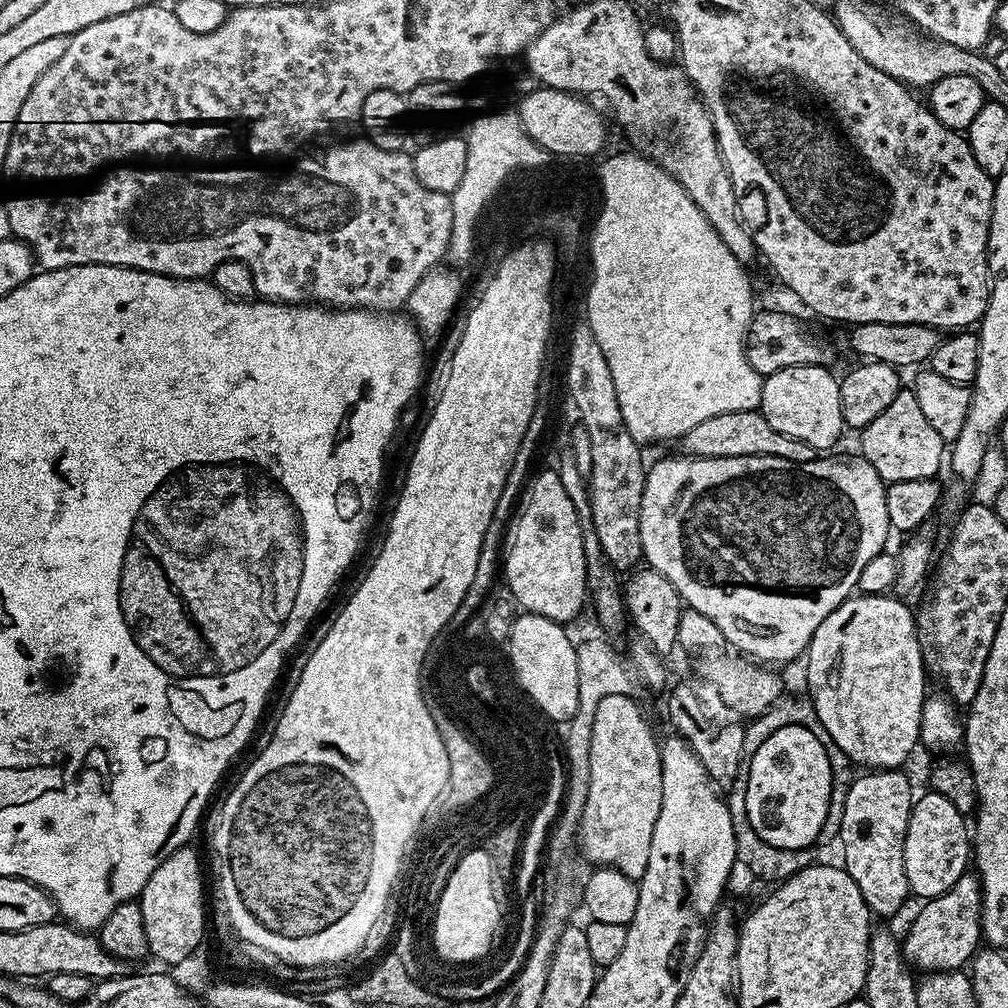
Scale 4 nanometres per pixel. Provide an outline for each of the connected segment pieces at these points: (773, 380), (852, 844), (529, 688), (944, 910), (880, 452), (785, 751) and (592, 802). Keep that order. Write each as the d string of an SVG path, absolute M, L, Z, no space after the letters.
M795 364L763 377L758 411L786 438L798 438L806 446L823 450L832 448L846 432L842 418L840 380L827 372L824 364Z
M904 770L865 771L855 777L846 794L838 837L838 845L844 851L842 866L858 882L858 890L862 890L873 917L892 916L910 900L904 843L913 803L914 791Z
M520 614L517 615L512 622L512 632L509 634L506 643L506 649L508 649L509 654L512 655L512 668L516 671L516 673L514 673L516 683L523 688L524 695L527 696L528 699L531 700L532 703L535 704L536 707L548 717L549 721L552 722L556 722L556 720L568 722L578 710L578 664L575 662L576 644L574 643L574 640L571 640L571 638L564 632L567 632L565 625L556 624L550 618L542 618L541 616L534 616L531 614Z
M966 874L946 890L946 894L925 900L920 913L912 920L908 933L902 936L905 961L913 969L955 972L963 969L982 944L980 931L980 885L977 877Z
M912 390L899 392L894 402L866 425L859 436L863 459L868 460L888 484L933 478L940 468L940 459L946 456L946 442L922 415L922 406L918 406L918 398Z
M787 724L782 730L774 730L766 742L758 744L758 754L752 756L747 769L746 814L758 838L782 850L812 848L832 805L830 761L823 743L810 730Z
M613 694L603 698L598 703L598 710L594 713L593 733L590 736L590 788L586 797L585 809L579 826L578 852L585 856L592 863L592 866L602 868L613 868L626 878L639 882L642 874L646 874L646 862L650 862L650 838L654 838L654 822L658 822L658 814L662 810L662 766L660 765L660 744L658 738L652 734L652 728L644 718L644 712L635 704L636 700L631 696Z

